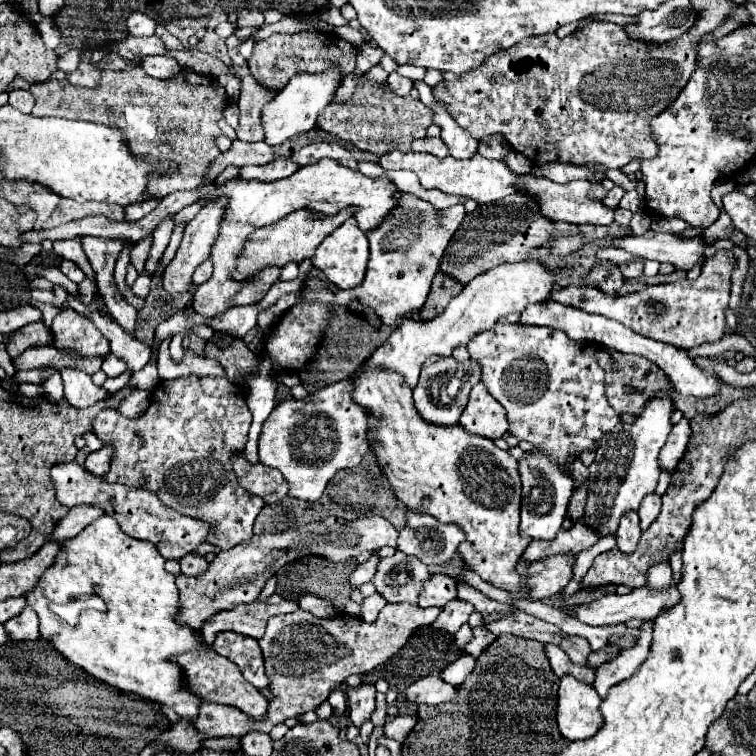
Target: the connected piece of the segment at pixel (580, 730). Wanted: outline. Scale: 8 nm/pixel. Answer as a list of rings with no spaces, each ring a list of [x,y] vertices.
[[[572,676],[560,678],[556,724],[568,742],[590,738],[600,730],[604,720],[598,706],[600,696],[594,692],[594,686],[582,684]]]

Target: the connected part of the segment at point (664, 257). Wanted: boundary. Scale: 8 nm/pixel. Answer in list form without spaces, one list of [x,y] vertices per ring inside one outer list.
[[[646,232],[642,236],[624,236],[614,240],[616,248],[630,252],[632,256],[640,256],[646,260],[668,262],[676,270],[692,270],[696,264],[704,266],[704,242],[700,238],[680,238],[674,234],[658,234]]]

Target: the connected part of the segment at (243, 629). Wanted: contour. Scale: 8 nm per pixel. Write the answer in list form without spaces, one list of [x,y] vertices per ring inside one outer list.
[[[272,594],[266,602],[254,600],[250,604],[240,604],[238,608],[218,612],[218,616],[214,616],[214,620],[208,620],[202,626],[202,638],[206,640],[206,644],[212,644],[214,636],[218,632],[232,630],[232,632],[240,632],[240,634],[260,640],[264,636],[266,620],[270,616],[288,614],[288,612],[294,612],[296,608],[298,608],[296,602],[286,600],[278,594]]]

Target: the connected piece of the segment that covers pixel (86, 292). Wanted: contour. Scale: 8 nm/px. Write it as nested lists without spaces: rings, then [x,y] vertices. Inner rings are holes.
[[[84,278],[80,284],[78,284],[78,292],[80,292],[80,302],[82,304],[90,304],[92,302],[92,298],[94,298],[94,290],[96,290],[96,282],[92,282],[92,280],[88,280],[88,278]]]

